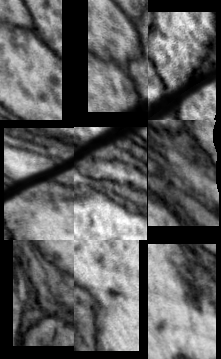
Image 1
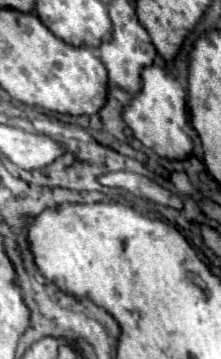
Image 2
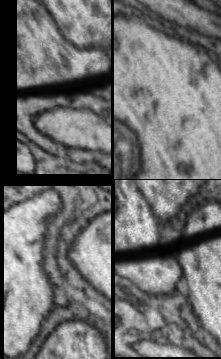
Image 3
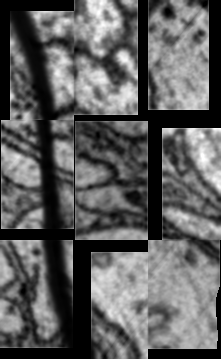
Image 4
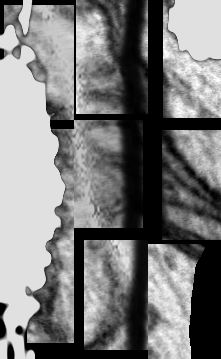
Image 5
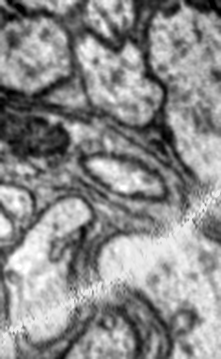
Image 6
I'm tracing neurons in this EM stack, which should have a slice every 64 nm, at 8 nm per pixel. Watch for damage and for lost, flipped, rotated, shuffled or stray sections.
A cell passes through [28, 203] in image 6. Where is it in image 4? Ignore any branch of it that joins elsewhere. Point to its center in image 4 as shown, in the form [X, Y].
[18, 168]

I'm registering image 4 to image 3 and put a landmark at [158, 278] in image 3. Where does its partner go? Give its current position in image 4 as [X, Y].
[142, 131]

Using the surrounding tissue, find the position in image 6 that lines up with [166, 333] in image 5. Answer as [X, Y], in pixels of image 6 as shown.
[203, 333]

